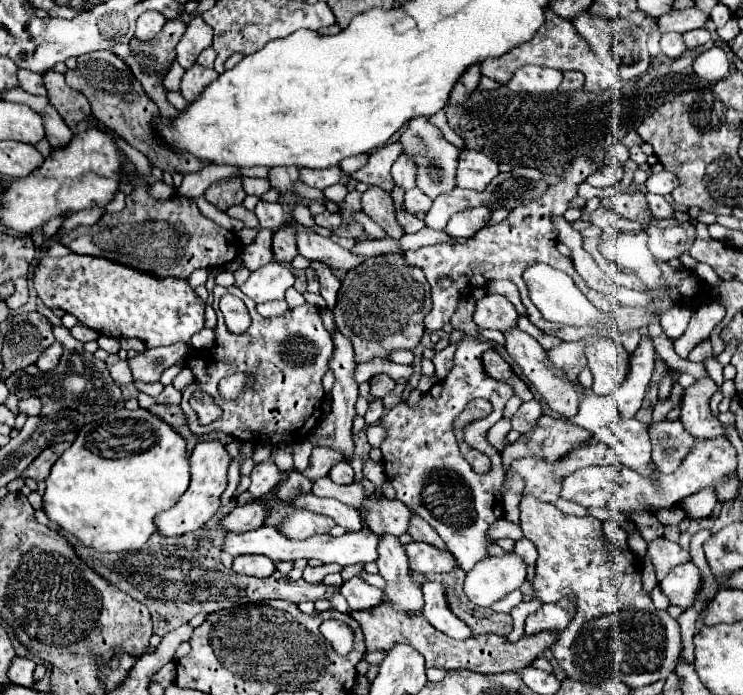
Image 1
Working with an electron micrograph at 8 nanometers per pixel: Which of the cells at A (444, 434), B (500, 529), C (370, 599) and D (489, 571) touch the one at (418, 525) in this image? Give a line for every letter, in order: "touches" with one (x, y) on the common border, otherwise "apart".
A: touches (433, 529)
B: apart
C: apart
D: apart

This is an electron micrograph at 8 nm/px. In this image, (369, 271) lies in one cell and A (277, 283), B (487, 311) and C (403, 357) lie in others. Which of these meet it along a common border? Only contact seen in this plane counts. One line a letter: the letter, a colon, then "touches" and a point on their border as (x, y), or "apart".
A: apart
B: apart
C: touches (398, 349)

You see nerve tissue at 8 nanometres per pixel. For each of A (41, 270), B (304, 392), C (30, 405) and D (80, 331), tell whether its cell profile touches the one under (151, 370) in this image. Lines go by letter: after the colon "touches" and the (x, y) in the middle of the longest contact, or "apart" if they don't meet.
A: touches (169, 344)
B: touches (186, 356)
C: apart
D: apart

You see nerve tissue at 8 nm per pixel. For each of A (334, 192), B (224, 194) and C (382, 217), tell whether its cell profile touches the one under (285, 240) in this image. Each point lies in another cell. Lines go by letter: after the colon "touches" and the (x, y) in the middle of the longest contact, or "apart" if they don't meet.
A: apart
B: apart
C: apart

